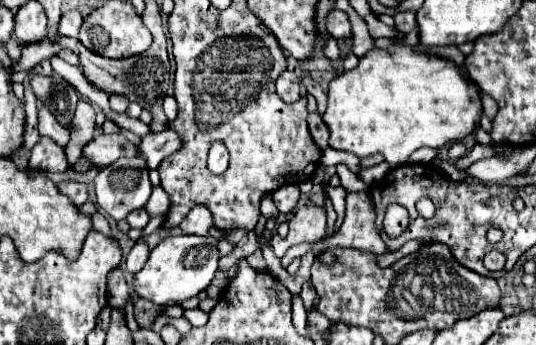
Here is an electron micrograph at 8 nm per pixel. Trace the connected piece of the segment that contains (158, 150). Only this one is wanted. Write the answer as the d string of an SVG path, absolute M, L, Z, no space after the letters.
M167 128L159 134L147 134L143 140L141 140L141 146L139 146L139 152L147 158L147 164L149 168L157 168L169 154L177 152L181 148L181 138L175 130Z

